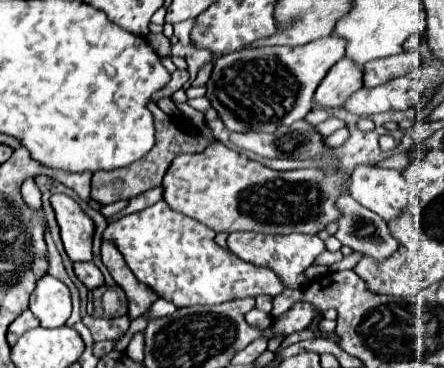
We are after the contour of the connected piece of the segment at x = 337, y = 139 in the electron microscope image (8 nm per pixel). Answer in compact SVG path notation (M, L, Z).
M344 127L344 129L338 129L336 133L332 133L330 137L326 137L326 143L328 143L330 147L340 147L340 145L346 143L348 137L350 137L350 131Z

